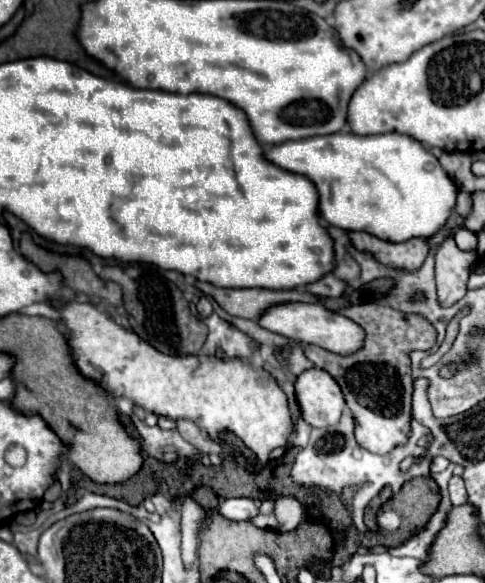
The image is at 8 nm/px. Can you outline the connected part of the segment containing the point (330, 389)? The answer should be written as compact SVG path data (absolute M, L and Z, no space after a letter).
M312 367L296 381L296 397L302 417L312 427L330 427L340 421L346 407L340 385L324 369Z

